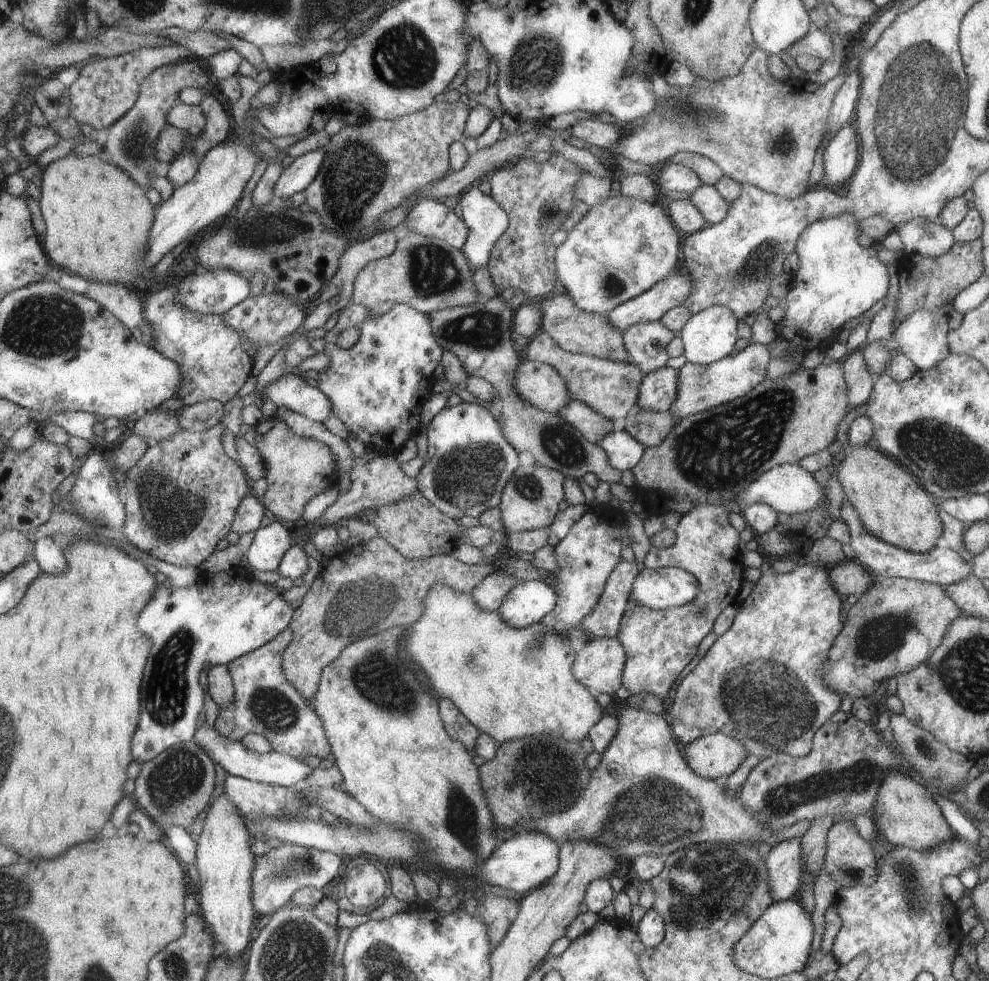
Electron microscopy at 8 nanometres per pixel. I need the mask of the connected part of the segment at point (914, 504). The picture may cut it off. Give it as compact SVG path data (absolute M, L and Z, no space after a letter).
M868 445L851 447L838 466L838 480L846 493L845 499L878 540L910 552L926 553L934 549L942 534L938 506L934 504L932 494L892 457Z

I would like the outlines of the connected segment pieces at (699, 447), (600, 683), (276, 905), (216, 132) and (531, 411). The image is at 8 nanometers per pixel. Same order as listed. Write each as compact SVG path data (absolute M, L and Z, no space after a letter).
M842 362L821 364L813 370L802 367L782 380L765 379L753 391L730 403L682 418L660 446L646 448L641 462L631 471L635 483L644 488L644 494L648 492L646 502L656 502L656 508L674 508L674 512L684 515L695 507L717 505L724 506L730 513L741 513L738 495L742 490L773 467L796 465L802 458L829 448L836 441L838 424L848 412L848 382Z
M591 638L578 652L573 676L593 692L612 697L622 685L626 652L618 638Z
M291 843L271 846L271 850L258 856L257 869L253 872L253 906L260 917L272 916L281 907L291 904L293 896L305 887L323 889L332 878L336 878L344 858L314 848Z
M207 92L199 106L204 114L205 124L203 133L194 141L194 145L196 146L196 154L201 158L206 156L212 148L228 141L230 118L224 112L224 108L212 98L210 92Z
M498 294L484 303L469 306L449 307L430 313L433 333L449 352L454 352L465 366L469 376L490 382L497 392L499 419L506 434L506 441L517 452L529 452L537 464L562 472L566 478L582 480L591 472L606 483L621 483L622 471L613 468L609 456L598 444L586 440L580 430L558 414L536 408L514 385L517 378L516 350L512 348L512 310L502 302Z

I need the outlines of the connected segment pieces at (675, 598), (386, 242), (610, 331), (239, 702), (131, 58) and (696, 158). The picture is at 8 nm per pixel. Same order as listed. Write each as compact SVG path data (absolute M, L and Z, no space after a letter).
M675 567L644 568L630 590L630 606L646 606L650 610L666 610L690 604L701 592L701 584L693 573Z
M388 230L373 235L369 240L352 243L346 256L341 257L341 267L331 281L333 291L340 295L341 307L351 303L353 281L362 268L370 262L388 257L396 249L399 231Z
M555 293L538 302L542 312L542 331L549 334L565 352L584 354L602 359L629 363L629 352L625 348L623 332L610 324L606 315L584 312L574 304L568 294Z
M288 628L270 643L232 660L227 665L235 690L234 702L226 708L219 708L215 728L222 736L232 741L241 742L250 733L260 734L268 740L272 750L285 753L287 756L297 757L299 760L303 760L306 756L318 756L320 759L326 759L327 756L330 756L331 745L329 744L328 734L325 733L324 722L318 717L312 701L306 700L285 676L284 653L286 648L289 648L289 645L293 643L295 635L293 630Z
M176 44L140 48L118 57L93 58L81 66L78 79L69 87L69 116L80 125L89 124L95 130L108 128L132 109L141 92L142 82L150 76L150 72L154 72L157 67L192 58L195 55L190 50Z
M687 151L676 152L674 156L666 160L666 163L662 163L660 168L666 168L668 164L680 164L685 168L692 169L701 178L702 185L713 186L722 179L722 176L725 176L724 170L716 161Z

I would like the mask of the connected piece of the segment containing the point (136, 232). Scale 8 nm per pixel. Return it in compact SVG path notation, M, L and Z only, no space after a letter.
M74 151L54 160L43 169L43 173L39 203L46 234L42 244L49 254L50 263L99 284L132 284L137 278L142 278L142 252L146 251L154 223L154 206L148 202L144 188L138 186L124 169L101 156L82 156Z

